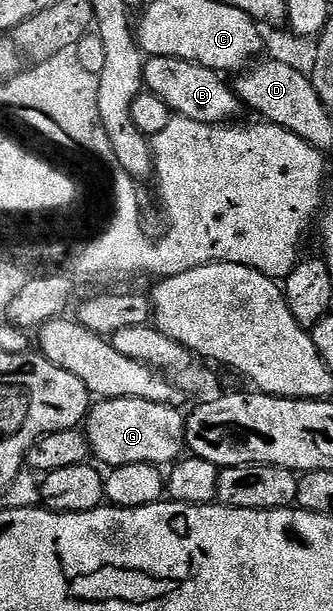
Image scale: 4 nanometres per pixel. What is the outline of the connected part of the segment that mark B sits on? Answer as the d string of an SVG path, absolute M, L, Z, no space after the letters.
M151 57L144 65L144 86L153 91L179 118L198 121L199 123L227 124L242 111L242 104L235 90L223 74L211 71L190 61L178 57Z

